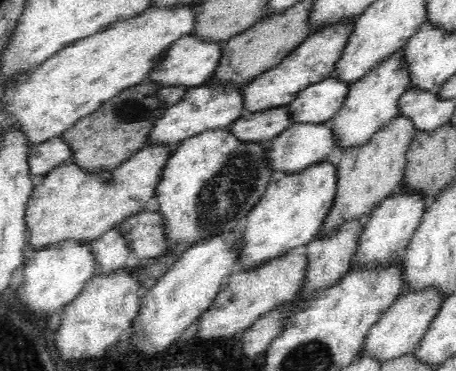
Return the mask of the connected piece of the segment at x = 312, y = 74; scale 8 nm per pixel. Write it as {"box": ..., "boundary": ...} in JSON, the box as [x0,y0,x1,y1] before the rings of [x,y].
{"box":[243,17,355,112],"boundary":[[[347,17],[313,31],[294,51],[286,54],[275,66],[259,73],[243,87],[245,112],[257,112],[271,107],[288,105],[295,100],[297,93],[311,83],[319,82],[334,72],[347,40],[355,32],[355,17]]]}

